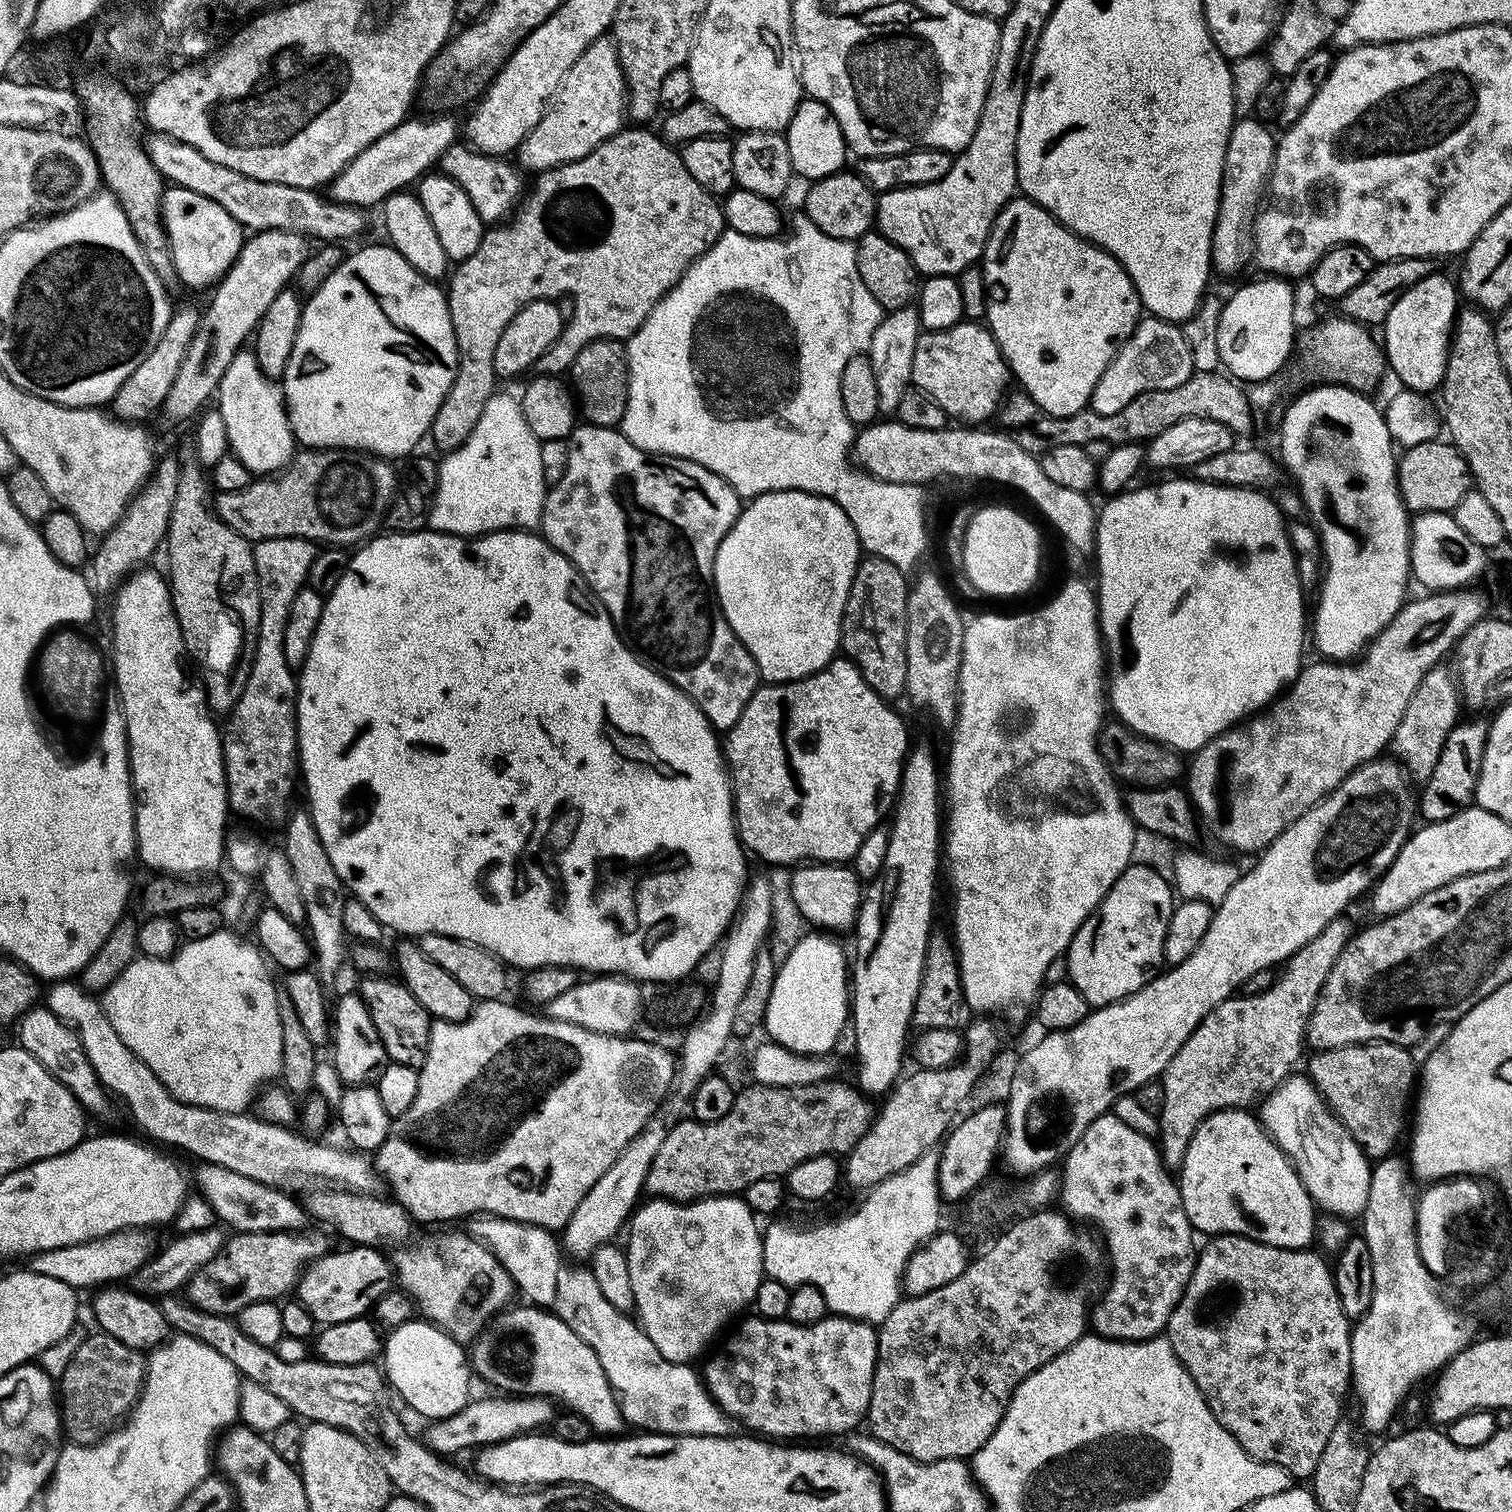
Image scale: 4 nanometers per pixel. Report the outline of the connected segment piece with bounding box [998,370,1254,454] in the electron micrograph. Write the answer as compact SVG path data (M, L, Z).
M1196 370L1189 380L1178 386L1170 386L1166 390L1146 390L1138 394L1134 402L1126 402L1118 414L1098 414L1085 410L1069 416L1052 416L1042 410L1042 406L1035 404L1027 392L1016 390L1000 405L999 427L1016 440L1018 446L1033 454L1043 454L1054 446L1082 448L1086 442L1095 442L1097 438L1106 438L1106 442L1113 446L1144 444L1158 438L1162 430L1170 430L1170 426L1186 418L1210 418L1214 422L1222 422L1222 426L1229 428L1237 437L1244 436L1252 428L1252 402L1248 399L1247 391L1243 387L1240 389L1241 385L1231 375L1220 372Z

